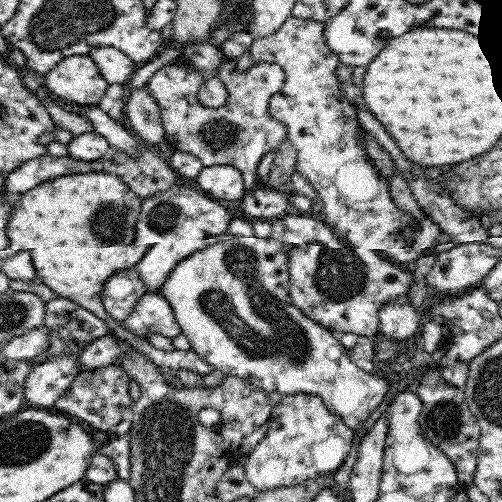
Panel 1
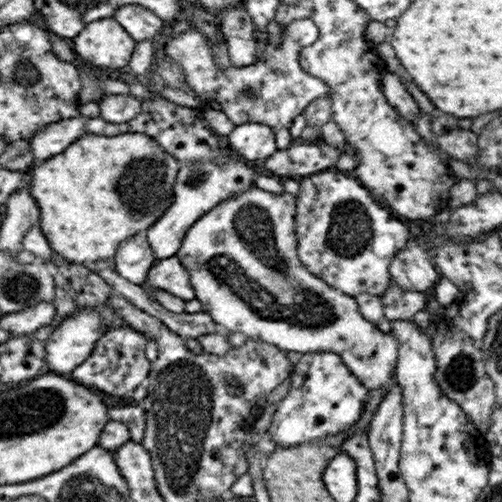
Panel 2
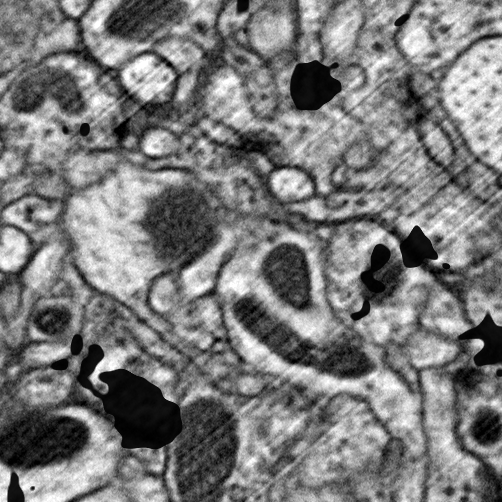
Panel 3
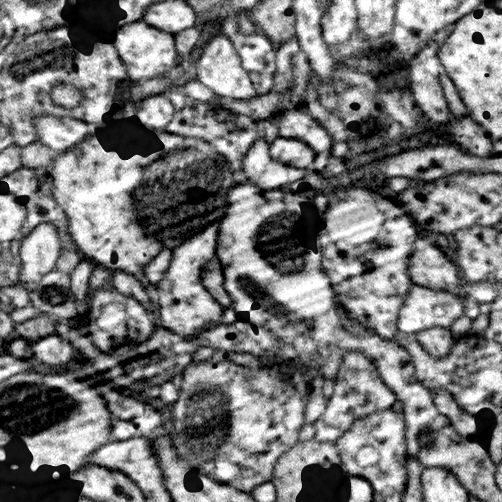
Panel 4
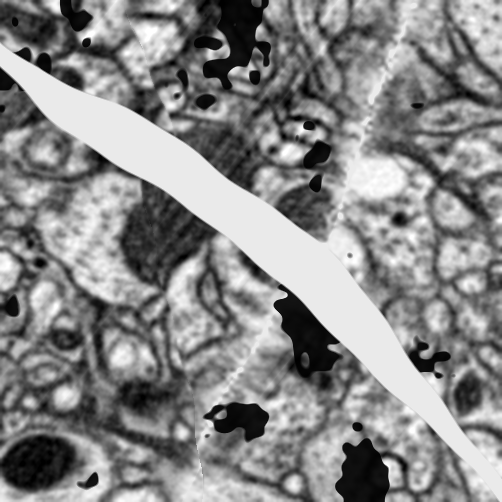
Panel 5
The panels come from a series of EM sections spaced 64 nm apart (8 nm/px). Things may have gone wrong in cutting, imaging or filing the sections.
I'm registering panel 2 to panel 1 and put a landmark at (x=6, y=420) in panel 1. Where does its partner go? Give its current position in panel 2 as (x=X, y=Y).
(x=23, y=389)

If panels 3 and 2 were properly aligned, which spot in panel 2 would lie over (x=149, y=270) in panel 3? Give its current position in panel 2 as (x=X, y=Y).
(x=116, y=235)

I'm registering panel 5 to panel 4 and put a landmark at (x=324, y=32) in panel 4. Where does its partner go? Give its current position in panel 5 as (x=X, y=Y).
(x=317, y=16)

